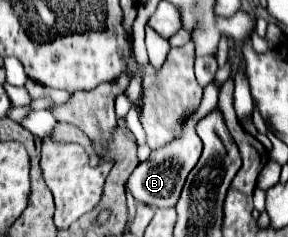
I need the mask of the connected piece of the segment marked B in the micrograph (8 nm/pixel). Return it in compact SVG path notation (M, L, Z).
M209 84L205 88L205 94L203 94L203 100L201 100L201 106L197 108L197 112L193 112L185 122L183 122L183 130L181 134L171 140L169 144L157 148L151 152L149 160L141 162L133 174L127 178L127 184L125 188L133 194L133 198L139 202L139 204L147 204L151 208L173 208L179 200L179 194L181 194L181 188L185 184L185 178L187 174L193 170L193 166L197 164L199 156L201 156L201 140L195 132L195 126L197 122L207 116L215 106L217 106L217 94L219 94L219 88L215 84Z

